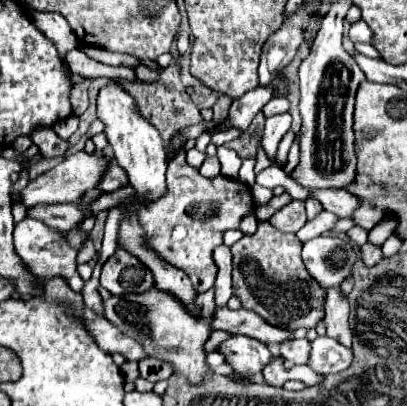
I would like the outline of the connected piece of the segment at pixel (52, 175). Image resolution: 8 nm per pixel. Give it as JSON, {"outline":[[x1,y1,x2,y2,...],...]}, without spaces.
{"outline":[[84,151,72,153,64,157,62,163,52,167,50,171,42,173,34,181,30,181,20,193,18,193,18,203,22,203,26,209,32,209,36,205,52,205,52,203,76,203,88,189,94,189,104,175,104,169,112,165,114,159,104,157,104,155,88,155]]}

